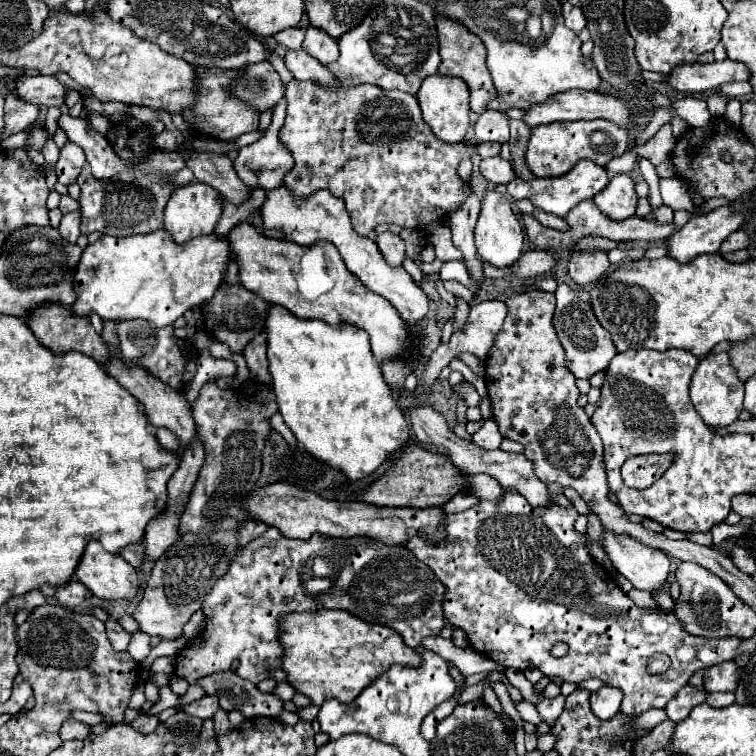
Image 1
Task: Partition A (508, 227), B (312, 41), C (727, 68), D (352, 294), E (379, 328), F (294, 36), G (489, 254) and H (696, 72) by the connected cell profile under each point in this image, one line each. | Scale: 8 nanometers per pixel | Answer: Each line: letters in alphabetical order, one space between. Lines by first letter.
A G
B
C H
D E
F

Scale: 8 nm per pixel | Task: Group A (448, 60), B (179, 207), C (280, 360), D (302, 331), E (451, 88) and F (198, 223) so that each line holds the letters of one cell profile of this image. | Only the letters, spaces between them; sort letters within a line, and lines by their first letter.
A
B F
C D
E

